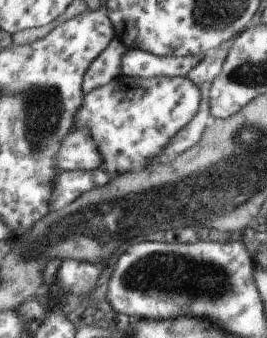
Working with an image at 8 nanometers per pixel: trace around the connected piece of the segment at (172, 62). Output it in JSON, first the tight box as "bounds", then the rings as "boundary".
{"bounds":[120,48,206,77],"boundary":[[[128,48],[122,56],[120,72],[126,77],[187,77],[188,72],[205,58],[206,54],[198,56],[155,56],[144,50]]]}

